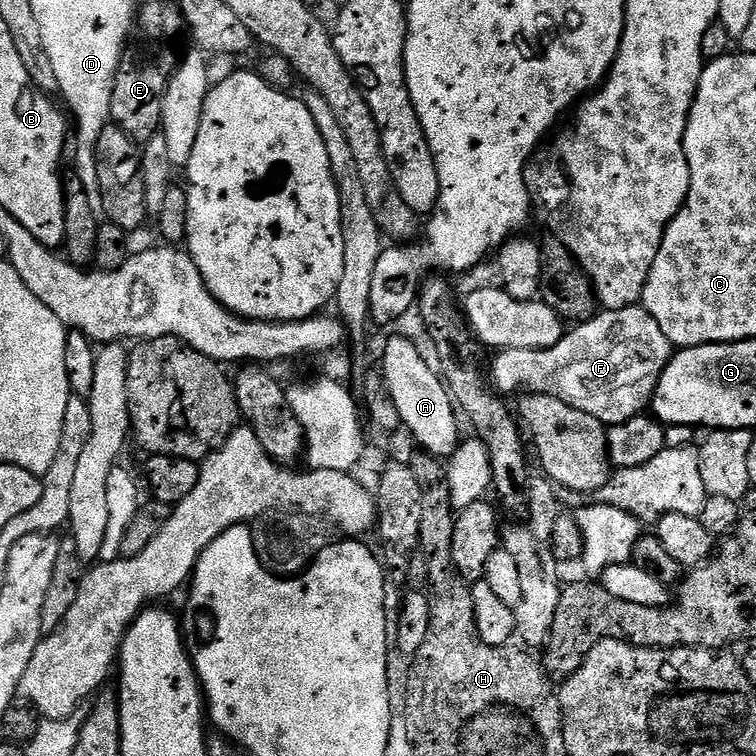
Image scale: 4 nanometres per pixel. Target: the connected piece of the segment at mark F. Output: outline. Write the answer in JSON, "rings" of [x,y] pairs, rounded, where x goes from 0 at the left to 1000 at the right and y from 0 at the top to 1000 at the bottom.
{"rings":[[[851,405],[811,413],[794,410],[786,422],[747,438],[746,446],[726,460],[717,463],[668,460],[657,464],[652,470],[656,472],[651,476],[651,492],[648,487],[648,507],[652,515],[663,521],[697,516],[700,520],[735,524],[743,532],[759,537],[759,542],[775,542],[775,548],[786,548],[786,553],[791,553],[800,563],[811,563],[848,549],[861,536],[870,505],[890,470],[892,456],[886,452],[886,447],[876,442],[876,431],[865,426],[862,417]]]}

